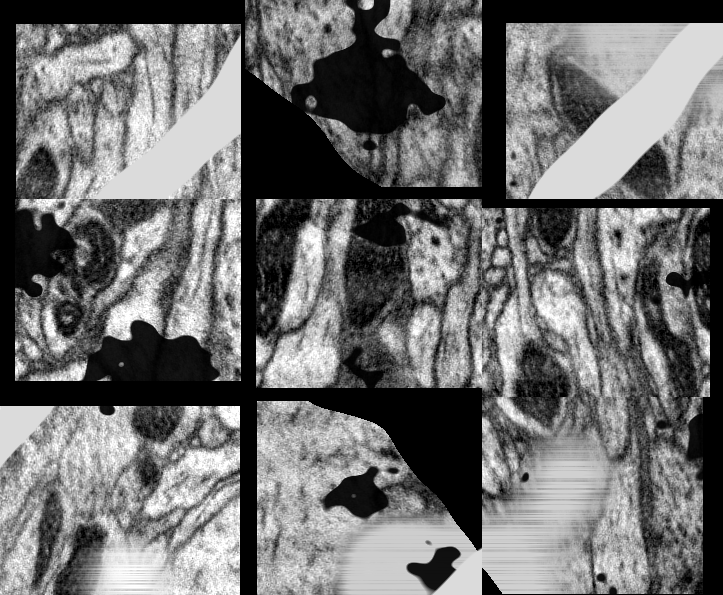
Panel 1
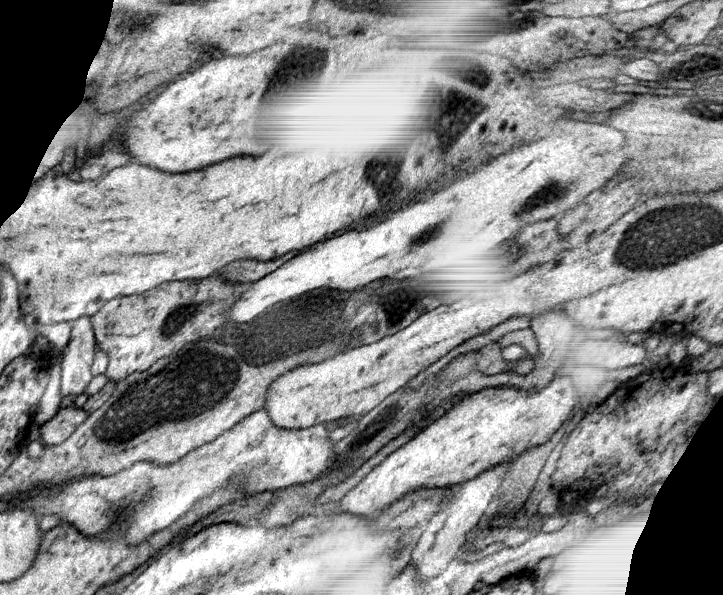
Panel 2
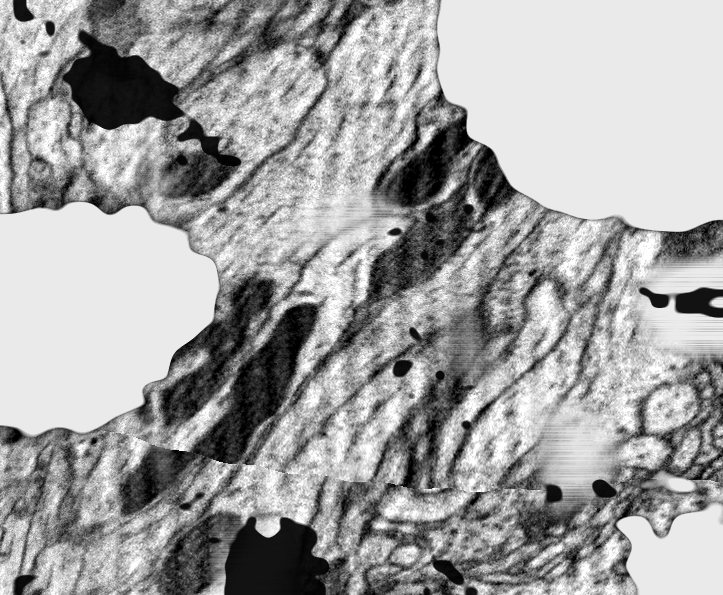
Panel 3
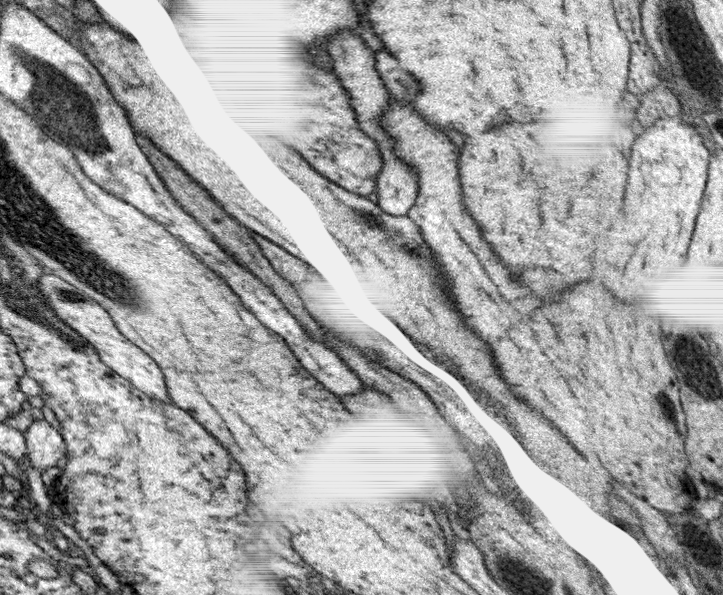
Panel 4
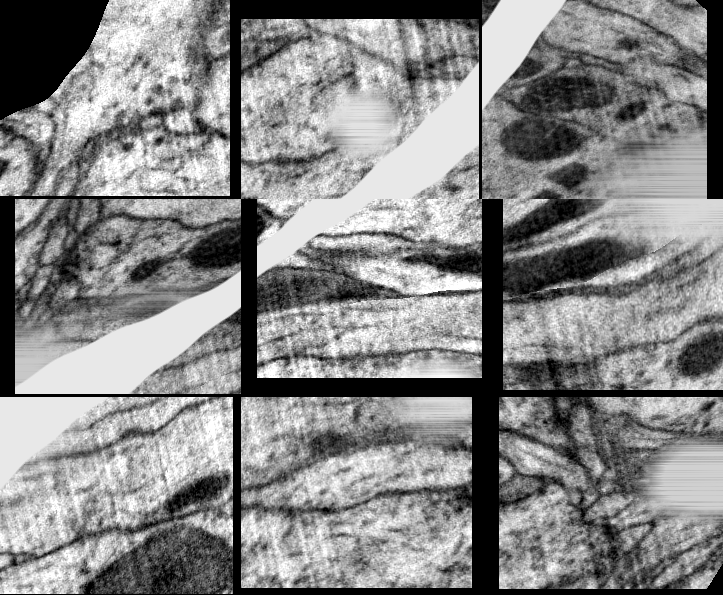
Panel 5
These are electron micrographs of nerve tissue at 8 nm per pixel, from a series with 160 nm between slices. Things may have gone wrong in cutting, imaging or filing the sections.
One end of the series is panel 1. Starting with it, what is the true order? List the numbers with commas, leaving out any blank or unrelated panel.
1, 2, 3, 5, 4

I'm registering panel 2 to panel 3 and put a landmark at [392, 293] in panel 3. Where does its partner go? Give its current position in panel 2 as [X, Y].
[347, 311]

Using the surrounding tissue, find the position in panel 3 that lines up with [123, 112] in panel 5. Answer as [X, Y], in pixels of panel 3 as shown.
[355, 17]

